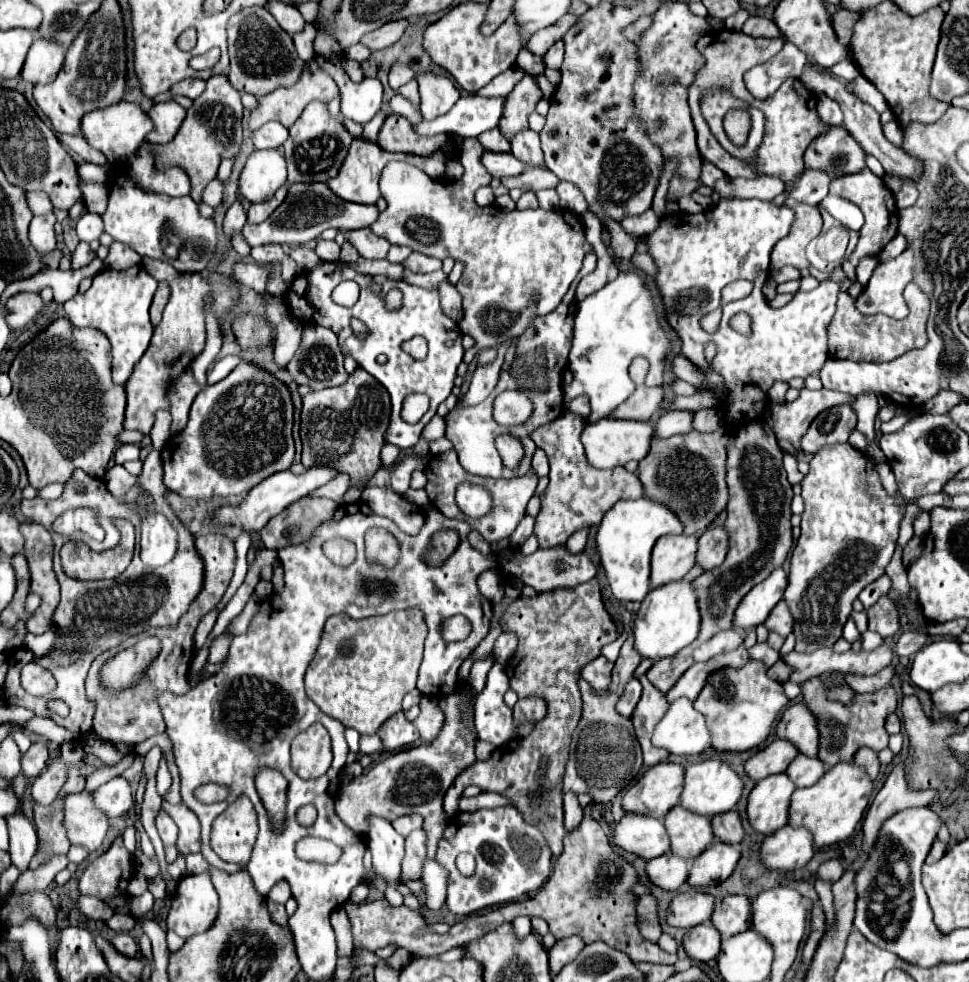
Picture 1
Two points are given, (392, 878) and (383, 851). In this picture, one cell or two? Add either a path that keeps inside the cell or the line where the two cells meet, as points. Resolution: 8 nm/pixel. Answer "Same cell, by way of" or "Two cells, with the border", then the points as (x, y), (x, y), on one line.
Same cell, by way of (388, 865)

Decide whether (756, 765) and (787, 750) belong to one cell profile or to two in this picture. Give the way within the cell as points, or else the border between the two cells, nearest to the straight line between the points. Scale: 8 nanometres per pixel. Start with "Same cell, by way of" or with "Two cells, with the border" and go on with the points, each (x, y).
Same cell, by way of (771, 757)

